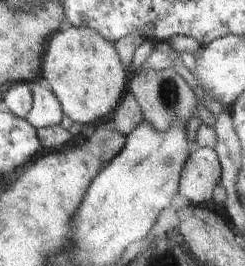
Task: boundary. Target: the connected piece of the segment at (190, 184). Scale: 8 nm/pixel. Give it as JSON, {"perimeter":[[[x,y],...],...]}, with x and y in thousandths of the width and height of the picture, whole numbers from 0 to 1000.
{"perimeter":[[[800,553],[739,662],[743,737],[796,767],[869,767],[914,650],[902,579],[878,556]]]}

